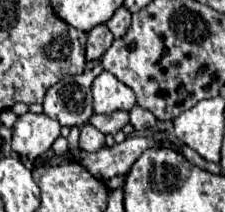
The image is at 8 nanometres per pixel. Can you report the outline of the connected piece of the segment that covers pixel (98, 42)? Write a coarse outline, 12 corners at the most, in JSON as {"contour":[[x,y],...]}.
{"contour":[[95,26],[87,40],[87,60],[99,60],[111,44],[111,30]]}

